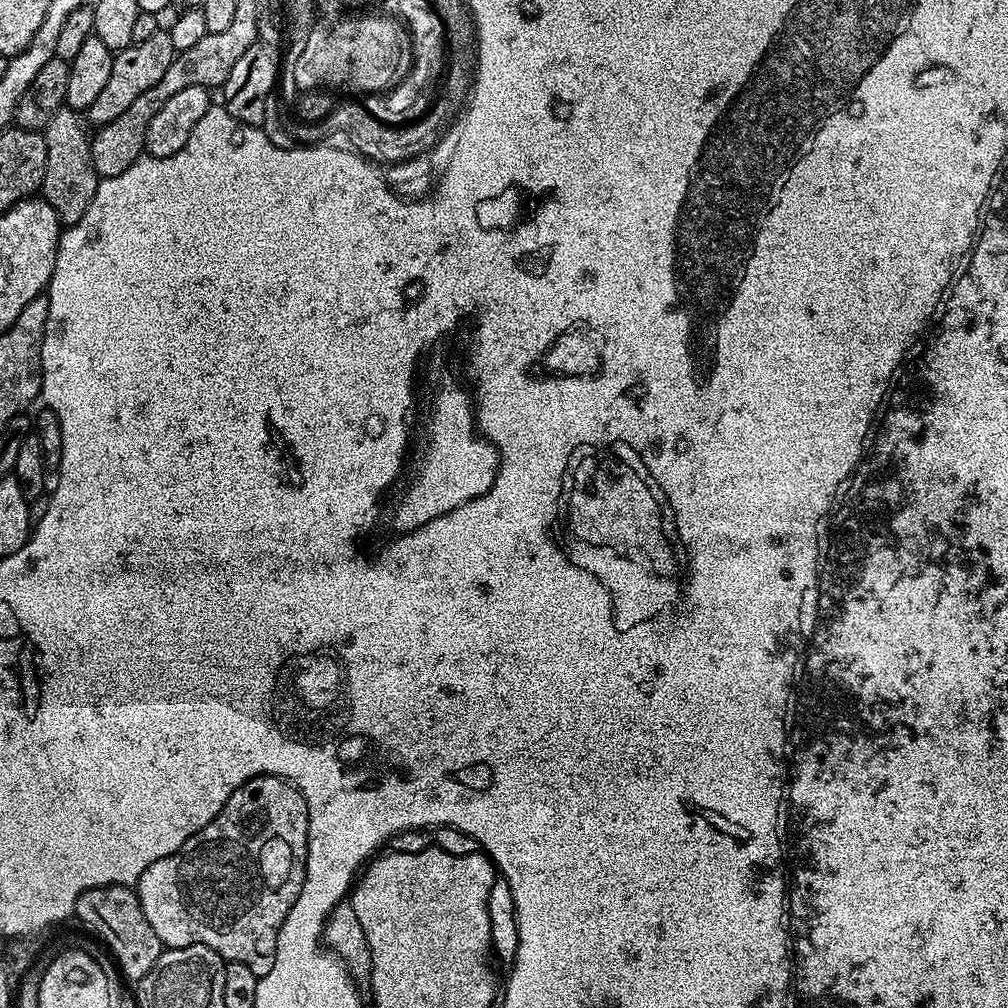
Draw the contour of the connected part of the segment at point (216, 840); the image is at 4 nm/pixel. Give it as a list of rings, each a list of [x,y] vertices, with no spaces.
[[[255,776],[253,780],[247,780],[241,788],[234,790],[234,794],[230,794],[226,806],[205,828],[189,835],[177,855],[158,858],[158,862],[146,866],[146,870],[140,875],[140,880],[134,886],[134,891],[140,899],[142,914],[146,914],[146,922],[150,922],[150,926],[154,926],[154,934],[158,934],[161,945],[165,949],[194,946],[195,944],[210,946],[210,950],[214,950],[225,962],[246,966],[259,978],[270,974],[270,966],[274,966],[274,954],[278,946],[278,930],[282,926],[286,914],[290,914],[298,894],[302,894],[307,853],[308,807],[300,791],[295,784],[289,784],[281,776]]]

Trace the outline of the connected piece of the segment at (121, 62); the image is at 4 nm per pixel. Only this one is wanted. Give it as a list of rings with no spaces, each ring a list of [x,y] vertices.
[[[153,30],[150,38],[137,40],[119,49],[112,57],[112,69],[106,86],[99,91],[92,105],[86,110],[87,123],[99,126],[106,122],[114,122],[114,118],[118,118],[118,114],[122,114],[122,110],[126,110],[126,106],[130,106],[130,102],[138,98],[138,94],[150,90],[150,86],[158,82],[158,78],[162,78],[162,74],[170,67],[176,55],[177,50],[172,44],[171,35],[167,31],[159,30]]]

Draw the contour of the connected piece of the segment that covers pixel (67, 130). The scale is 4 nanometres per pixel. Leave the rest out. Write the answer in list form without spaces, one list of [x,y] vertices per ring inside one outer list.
[[[62,107],[58,109],[42,131],[46,142],[46,174],[42,185],[43,199],[48,200],[60,215],[65,225],[76,224],[82,214],[86,214],[86,206],[96,193],[98,177],[96,167],[92,165],[92,142],[85,121],[78,117],[77,109]]]

